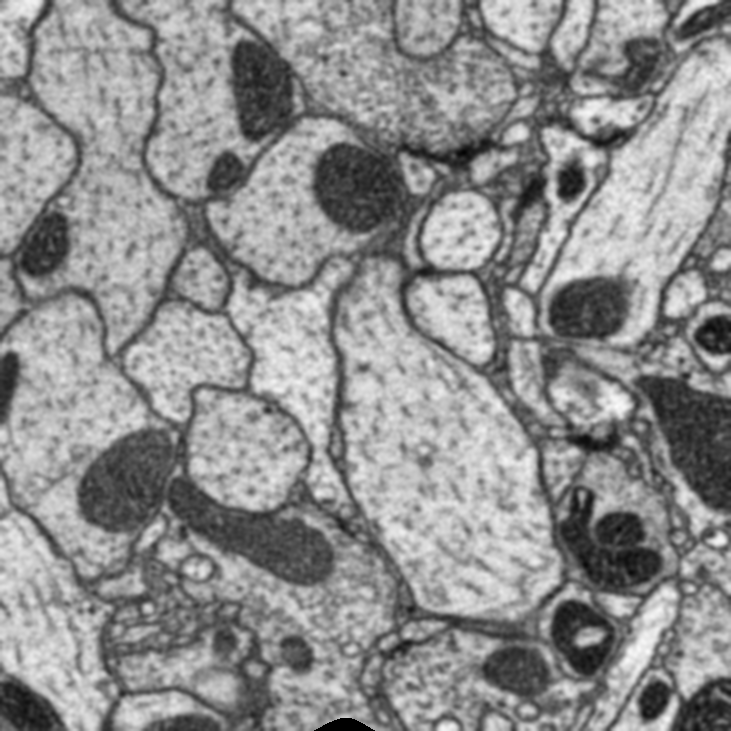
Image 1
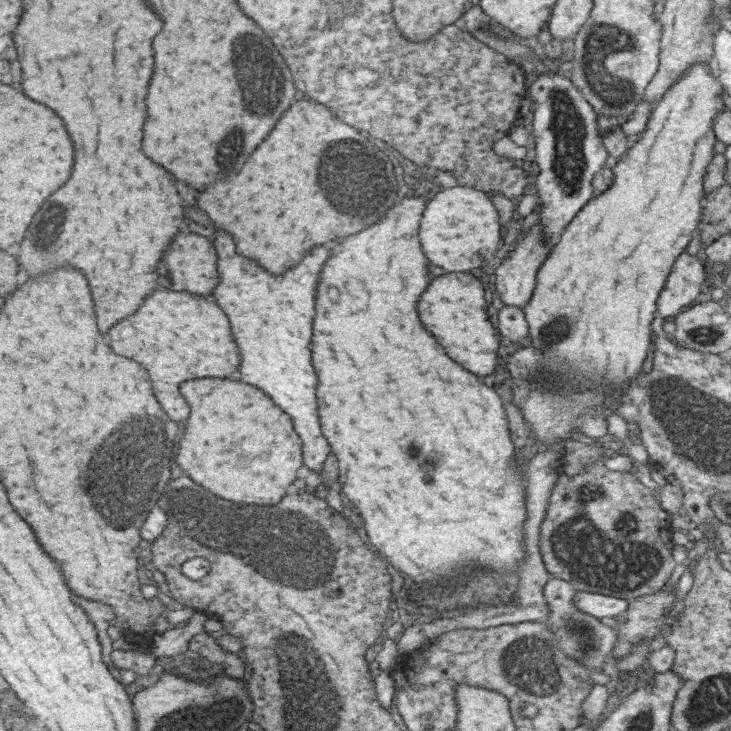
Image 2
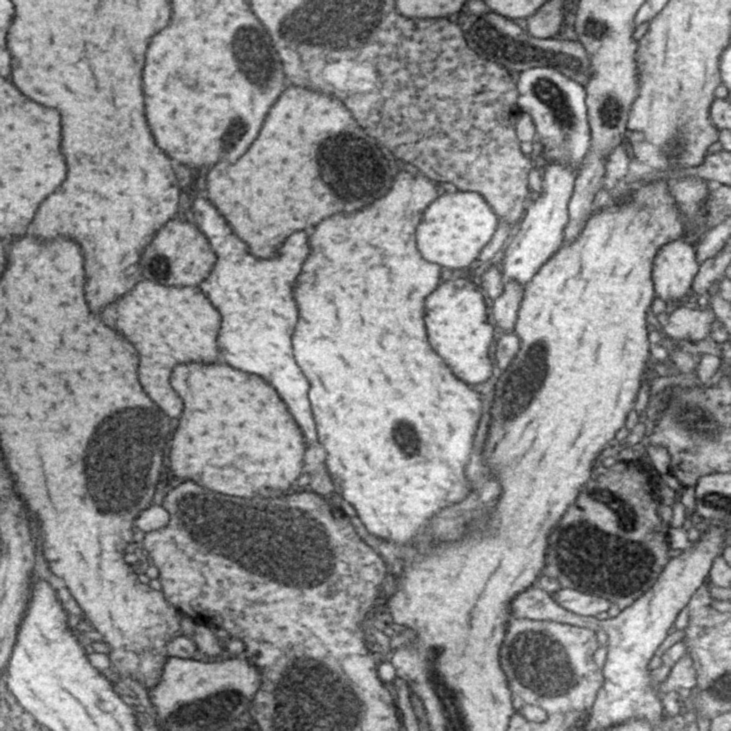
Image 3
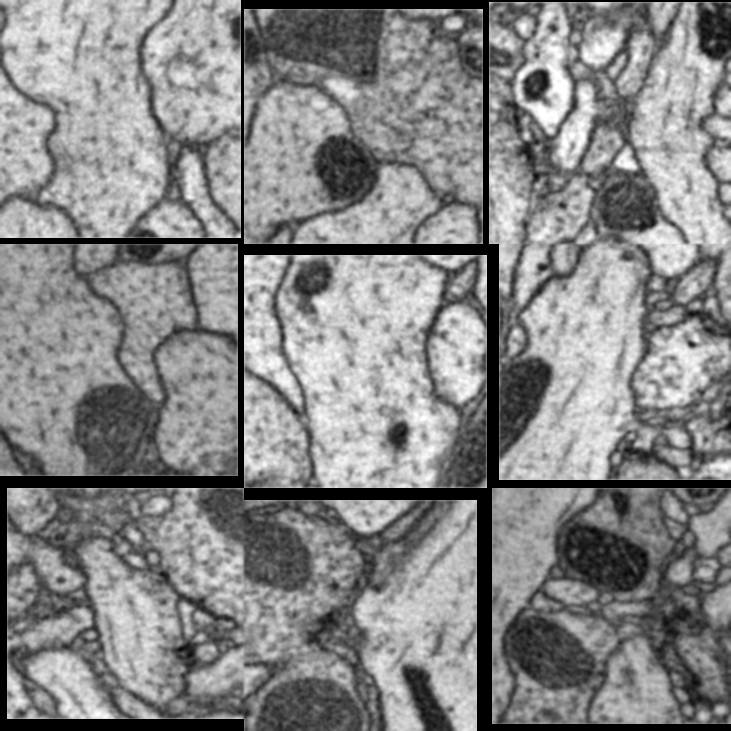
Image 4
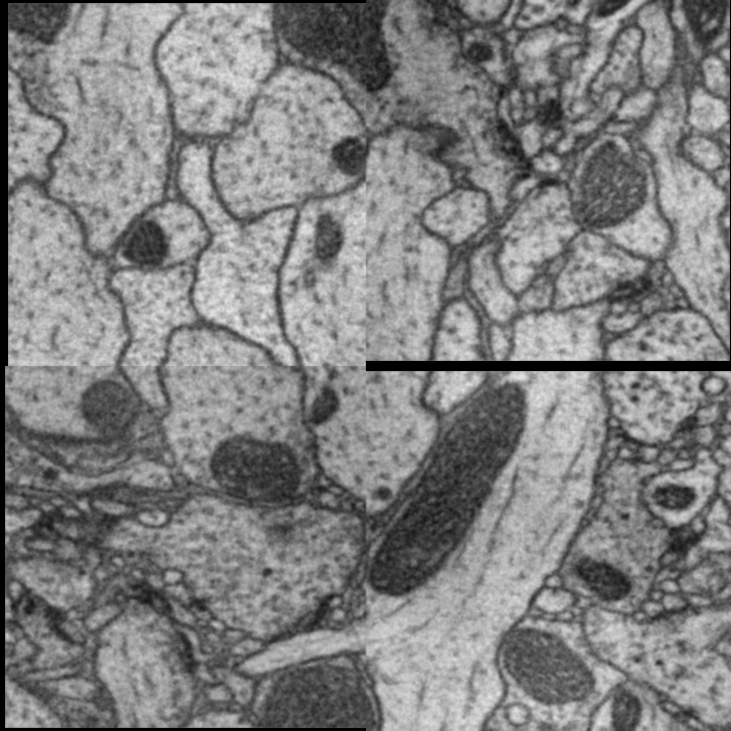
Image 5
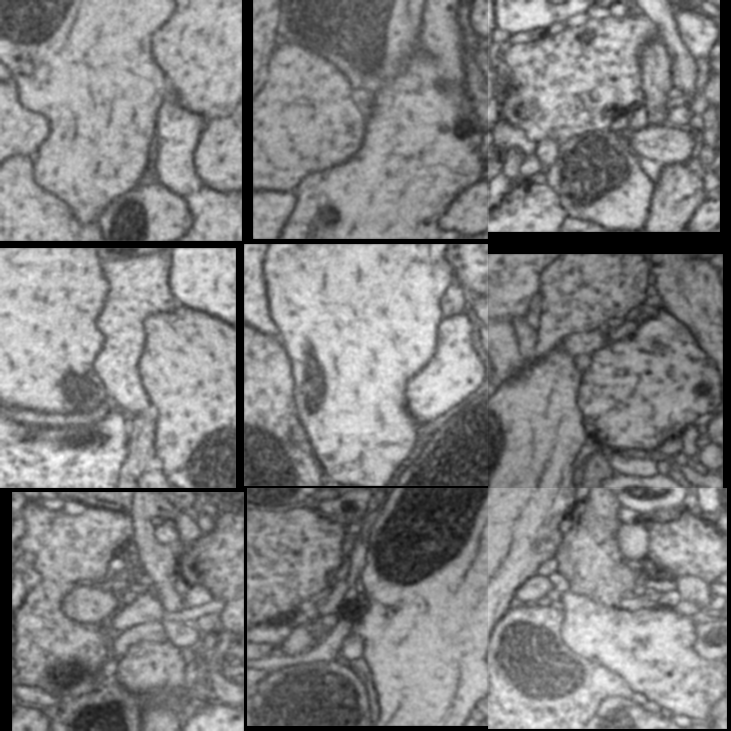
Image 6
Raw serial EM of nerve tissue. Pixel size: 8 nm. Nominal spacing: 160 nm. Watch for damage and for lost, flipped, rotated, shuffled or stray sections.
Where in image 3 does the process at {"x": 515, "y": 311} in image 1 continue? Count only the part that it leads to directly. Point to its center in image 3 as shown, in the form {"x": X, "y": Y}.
{"x": 541, "y": 233}

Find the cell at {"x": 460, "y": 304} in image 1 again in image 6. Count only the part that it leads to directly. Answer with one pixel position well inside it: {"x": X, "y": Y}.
{"x": 456, "y": 371}

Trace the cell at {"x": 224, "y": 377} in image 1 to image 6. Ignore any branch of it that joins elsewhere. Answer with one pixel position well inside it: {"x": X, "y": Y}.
{"x": 140, "y": 286}

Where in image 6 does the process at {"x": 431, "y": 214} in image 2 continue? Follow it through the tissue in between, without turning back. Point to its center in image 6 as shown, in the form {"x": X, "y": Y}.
{"x": 478, "y": 207}

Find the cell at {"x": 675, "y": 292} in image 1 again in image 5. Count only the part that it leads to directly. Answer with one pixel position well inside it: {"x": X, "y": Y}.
{"x": 613, "y": 194}

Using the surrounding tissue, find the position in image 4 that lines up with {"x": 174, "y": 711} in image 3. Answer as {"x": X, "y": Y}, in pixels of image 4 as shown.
{"x": 181, "y": 699}

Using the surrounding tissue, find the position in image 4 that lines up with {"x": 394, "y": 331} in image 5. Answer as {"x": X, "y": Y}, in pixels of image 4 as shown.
{"x": 395, "y": 347}

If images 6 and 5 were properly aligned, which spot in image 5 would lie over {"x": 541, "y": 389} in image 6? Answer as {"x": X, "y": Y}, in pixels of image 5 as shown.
{"x": 549, "y": 384}

